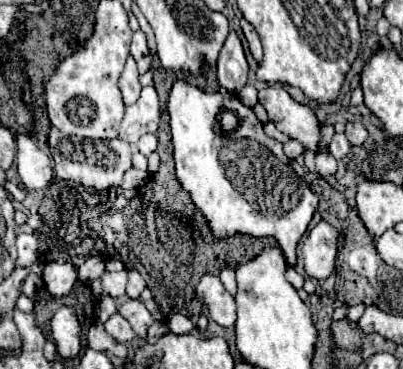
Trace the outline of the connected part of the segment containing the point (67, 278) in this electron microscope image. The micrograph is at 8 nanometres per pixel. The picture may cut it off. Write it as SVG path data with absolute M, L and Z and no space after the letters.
M47 263L43 271L43 281L51 295L63 297L77 281L77 271L71 263Z

